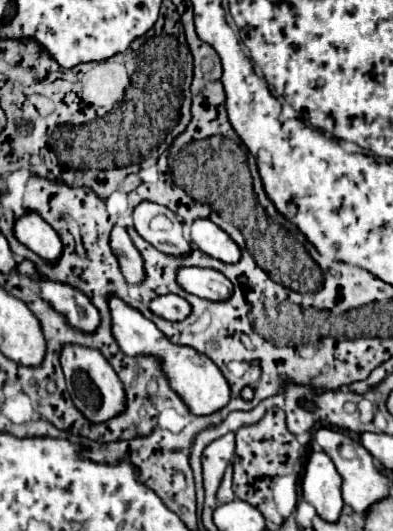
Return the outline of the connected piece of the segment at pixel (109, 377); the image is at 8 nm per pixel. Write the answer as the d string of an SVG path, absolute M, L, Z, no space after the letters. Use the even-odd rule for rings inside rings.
M69 344L61 352L61 366L63 366L67 390L71 394L75 408L89 422L93 422L93 424L109 422L109 418L115 418L117 414L121 414L121 410L125 410L127 398L125 398L123 384L119 380L119 376L115 374L115 370L111 368L111 364L107 362L107 358L99 350Z

